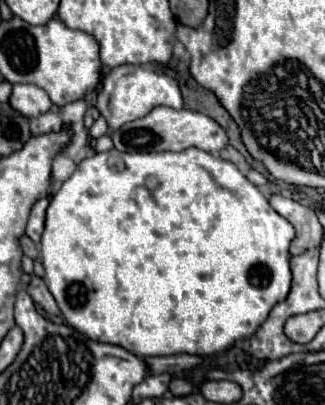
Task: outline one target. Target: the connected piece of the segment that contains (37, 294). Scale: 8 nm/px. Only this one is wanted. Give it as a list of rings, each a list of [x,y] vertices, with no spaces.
[[[31,276],[31,280],[29,280],[29,294],[31,294],[31,298],[33,298],[33,302],[37,302],[47,314],[53,314],[53,316],[59,316],[59,308],[57,308],[57,304],[55,304],[55,298],[51,296],[51,292],[47,290],[47,286],[45,286],[45,282],[43,282],[43,278],[39,278],[39,276]]]

